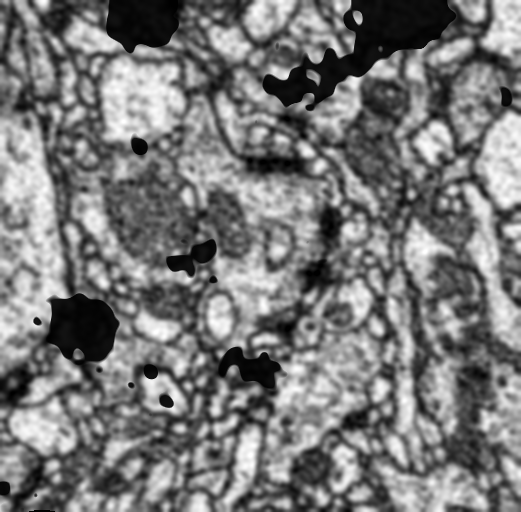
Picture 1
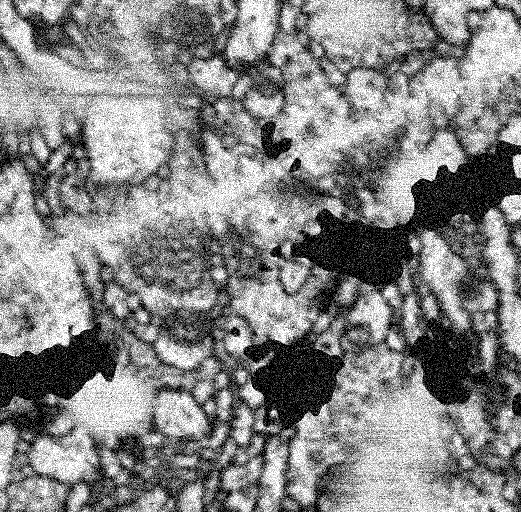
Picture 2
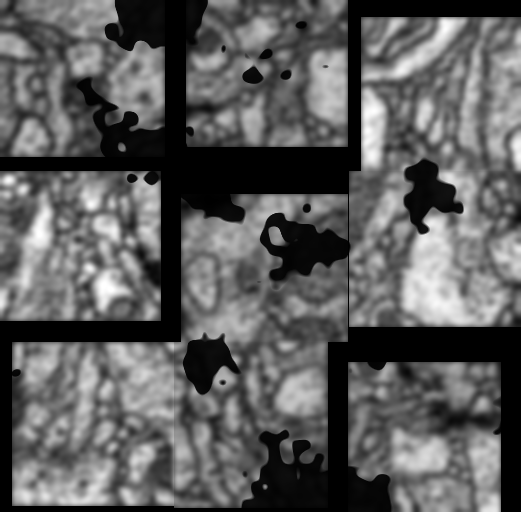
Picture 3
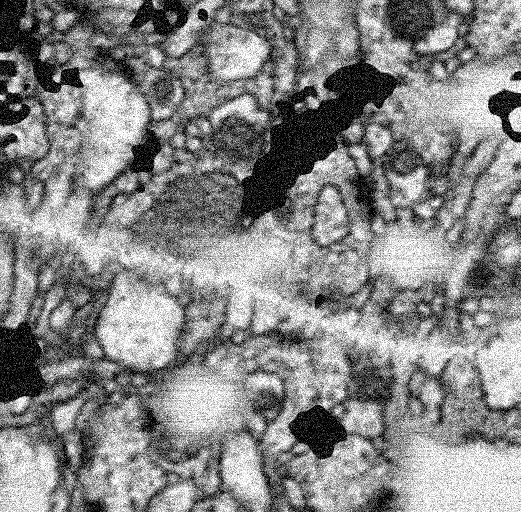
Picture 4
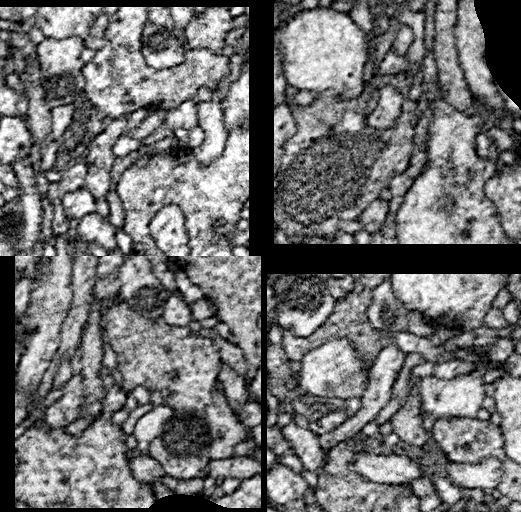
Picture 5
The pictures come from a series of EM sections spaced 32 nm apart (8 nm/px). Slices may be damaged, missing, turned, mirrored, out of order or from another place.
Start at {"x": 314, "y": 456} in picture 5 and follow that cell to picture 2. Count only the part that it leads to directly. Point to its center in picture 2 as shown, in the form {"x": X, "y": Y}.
{"x": 191, "y": 497}

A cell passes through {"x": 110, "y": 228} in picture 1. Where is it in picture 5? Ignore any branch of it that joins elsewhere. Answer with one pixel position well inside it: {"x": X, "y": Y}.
{"x": 334, "y": 164}

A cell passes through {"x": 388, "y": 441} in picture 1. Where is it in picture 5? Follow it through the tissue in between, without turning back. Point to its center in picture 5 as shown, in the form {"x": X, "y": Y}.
{"x": 115, "y": 397}

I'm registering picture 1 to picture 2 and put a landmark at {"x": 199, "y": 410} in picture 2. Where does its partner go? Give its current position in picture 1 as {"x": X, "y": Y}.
{"x": 177, "y": 384}

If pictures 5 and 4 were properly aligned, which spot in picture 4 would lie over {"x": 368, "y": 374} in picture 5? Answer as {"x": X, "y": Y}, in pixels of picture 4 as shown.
{"x": 200, "y": 38}

